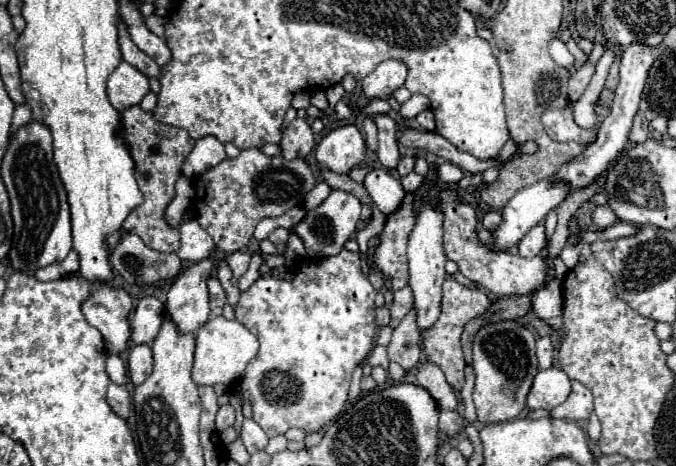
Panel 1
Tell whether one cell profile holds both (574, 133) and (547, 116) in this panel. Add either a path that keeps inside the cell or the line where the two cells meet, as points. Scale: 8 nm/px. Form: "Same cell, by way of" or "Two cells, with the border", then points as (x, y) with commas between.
Same cell, by way of (562, 123)

